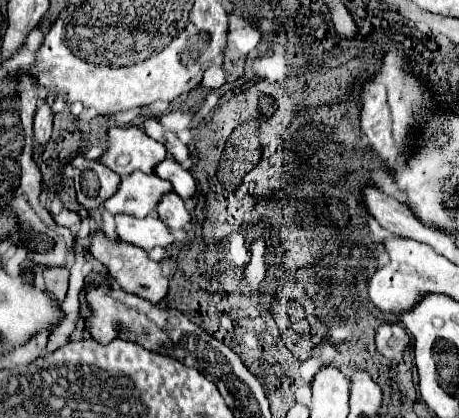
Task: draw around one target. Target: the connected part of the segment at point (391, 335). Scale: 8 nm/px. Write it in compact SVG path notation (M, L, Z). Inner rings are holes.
M379 325L375 331L375 347L387 359L401 361L403 351L409 345L409 335L401 325Z

